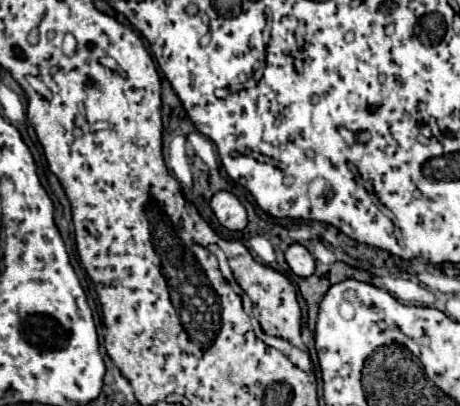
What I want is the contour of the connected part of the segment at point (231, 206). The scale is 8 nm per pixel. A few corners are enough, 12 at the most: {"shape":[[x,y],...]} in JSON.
{"shape":[[217,191],[211,209],[223,227],[247,227],[247,211],[233,193]]}

